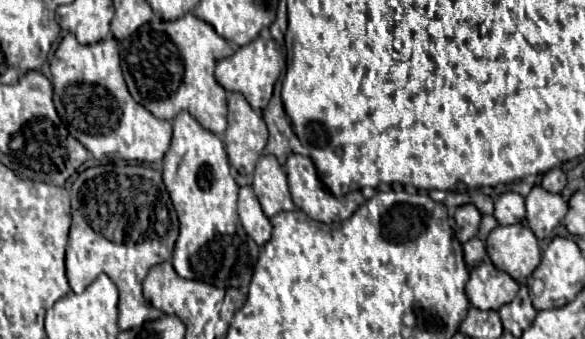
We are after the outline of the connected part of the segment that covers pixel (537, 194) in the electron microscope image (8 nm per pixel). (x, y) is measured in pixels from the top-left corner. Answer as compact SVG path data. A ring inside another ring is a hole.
M533 186L529 196L525 198L527 222L533 234L543 240L549 238L553 228L565 218L567 202L561 194L551 194L541 186Z

